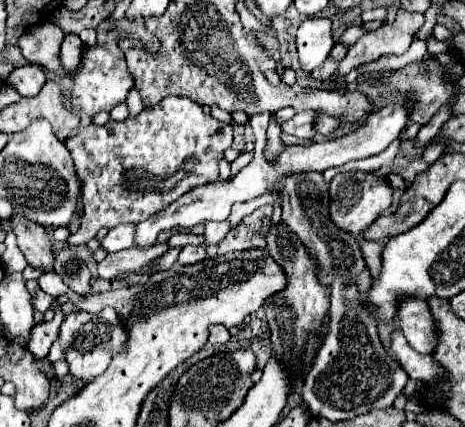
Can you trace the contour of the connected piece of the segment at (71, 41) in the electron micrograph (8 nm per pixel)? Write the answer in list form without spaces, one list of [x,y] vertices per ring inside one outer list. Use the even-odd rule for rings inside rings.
[[[65,34],[65,40],[61,44],[59,60],[61,60],[61,66],[69,74],[75,74],[79,70],[79,66],[81,66],[81,54],[83,54],[83,42],[79,40],[79,36]]]

